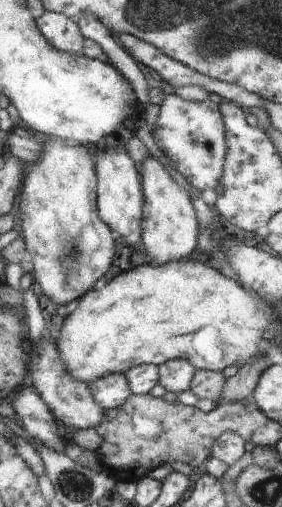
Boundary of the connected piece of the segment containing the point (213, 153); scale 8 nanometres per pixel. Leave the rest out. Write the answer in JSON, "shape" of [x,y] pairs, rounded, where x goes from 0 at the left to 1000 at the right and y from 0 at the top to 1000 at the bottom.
{"shape":[[[621,183],[589,187],[567,209],[546,268],[596,300],[624,333],[702,375],[762,373],[787,355],[812,282],[784,207],[752,197],[667,199]]]}

